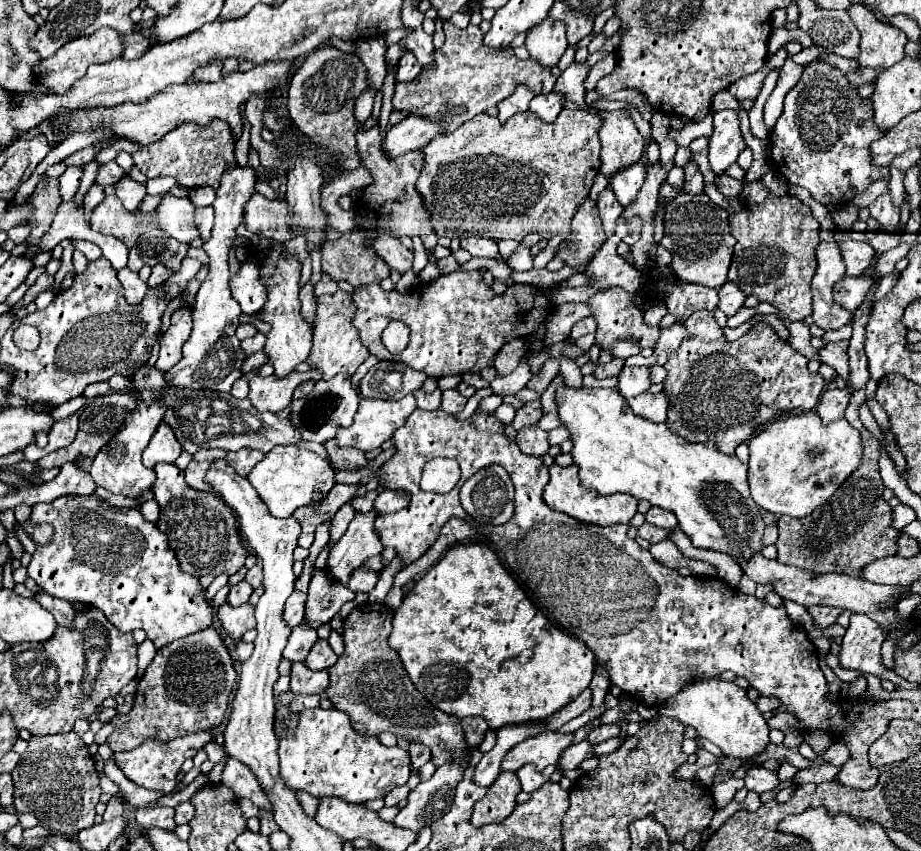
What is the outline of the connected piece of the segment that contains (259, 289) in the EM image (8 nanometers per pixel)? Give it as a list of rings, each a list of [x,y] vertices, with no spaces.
[[[249,257],[241,265],[241,269],[235,275],[231,275],[229,287],[243,313],[253,315],[263,309],[267,299],[267,287],[263,287],[263,281],[259,279],[259,263],[255,259]]]

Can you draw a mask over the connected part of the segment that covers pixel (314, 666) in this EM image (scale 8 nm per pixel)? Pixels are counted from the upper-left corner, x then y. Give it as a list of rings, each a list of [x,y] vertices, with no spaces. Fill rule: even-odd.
[[[317,641],[315,647],[311,649],[305,665],[311,671],[323,671],[323,669],[329,669],[331,665],[335,665],[335,661],[337,661],[337,655],[329,647],[329,643],[327,641]]]

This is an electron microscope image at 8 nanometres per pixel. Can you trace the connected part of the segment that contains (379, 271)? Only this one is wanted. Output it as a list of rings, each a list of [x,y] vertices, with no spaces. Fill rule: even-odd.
[[[357,229],[355,233],[347,233],[337,241],[327,241],[323,245],[323,253],[321,253],[321,265],[323,265],[323,273],[327,273],[333,281],[347,281],[353,287],[363,287],[363,285],[371,285],[371,283],[381,283],[385,277],[389,277],[389,267],[387,263],[373,251],[371,245],[365,245],[365,231]]]

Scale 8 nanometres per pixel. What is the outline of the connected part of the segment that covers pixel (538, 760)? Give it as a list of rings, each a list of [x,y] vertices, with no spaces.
[[[545,731],[537,737],[529,737],[523,743],[515,745],[503,759],[501,771],[517,771],[527,763],[535,763],[539,771],[547,765],[557,765],[559,755],[573,745],[573,733],[555,733]]]

